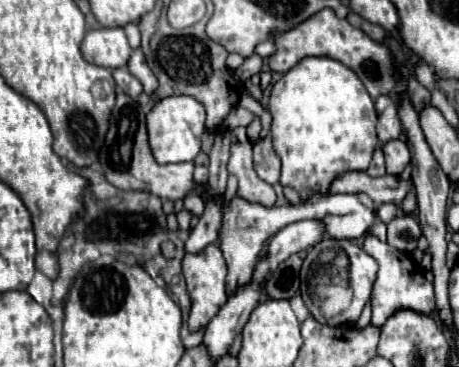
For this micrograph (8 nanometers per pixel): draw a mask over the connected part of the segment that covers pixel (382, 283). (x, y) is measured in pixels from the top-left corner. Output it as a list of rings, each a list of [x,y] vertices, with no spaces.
[[[375,235],[365,237],[363,249],[379,263],[377,279],[375,279],[373,291],[371,291],[371,305],[373,305],[371,323],[381,327],[383,321],[387,321],[387,317],[395,309],[419,309],[419,313],[433,313],[435,311],[433,283],[429,283],[425,279],[423,267],[417,265],[409,253],[403,253],[403,251],[395,249],[393,245],[389,245],[385,241],[379,241]]]

